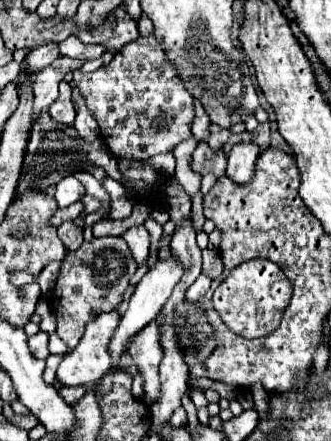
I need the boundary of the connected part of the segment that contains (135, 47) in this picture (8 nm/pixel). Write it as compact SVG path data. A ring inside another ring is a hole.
M155 35L137 37L125 45L107 67L85 73L85 79L73 81L99 123L101 139L115 157L147 159L173 151L177 143L191 137L195 99L185 89Z

